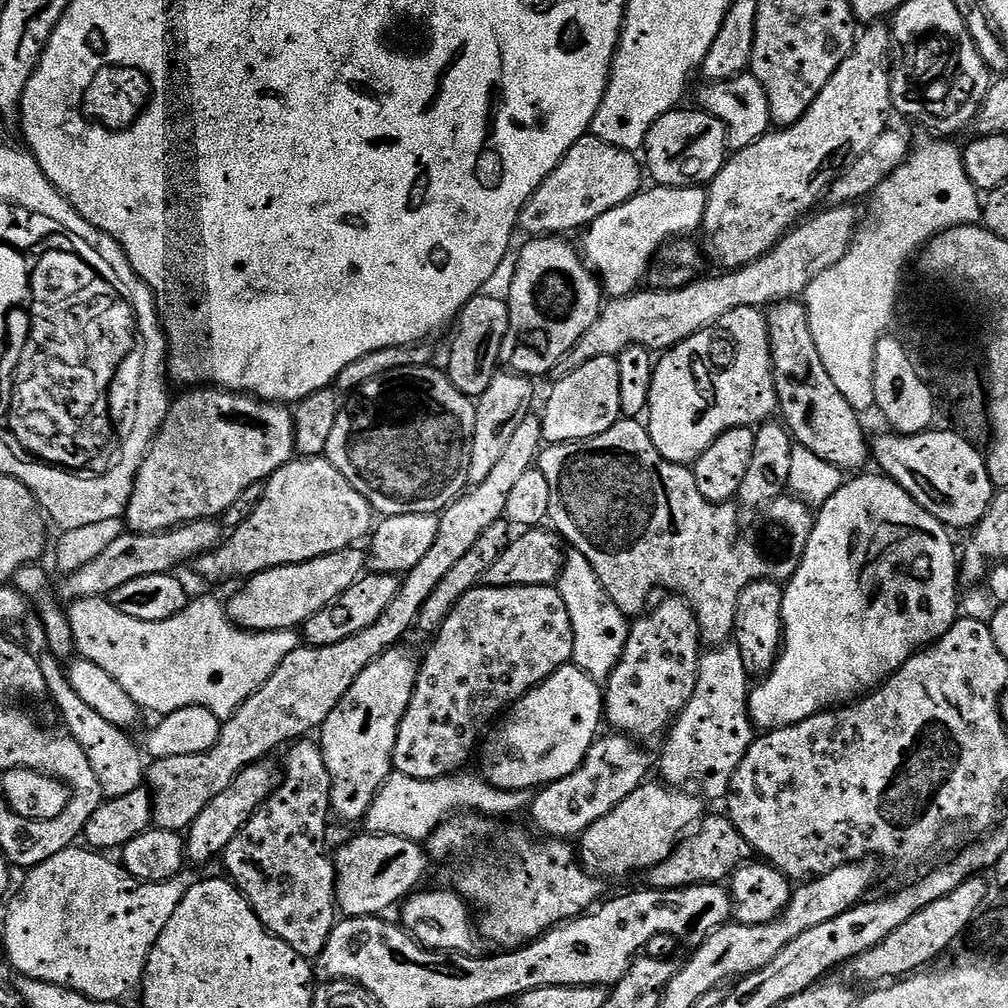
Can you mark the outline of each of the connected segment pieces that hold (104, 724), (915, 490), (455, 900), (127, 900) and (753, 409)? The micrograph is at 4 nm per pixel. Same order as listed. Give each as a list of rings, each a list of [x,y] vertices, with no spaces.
[[[47,650],[41,651],[37,660],[46,679],[47,695],[51,697],[57,708],[62,712],[62,718],[68,726],[67,733],[75,747],[86,754],[94,776],[98,779],[101,795],[108,800],[122,798],[130,791],[141,787],[146,770],[145,761],[138,756],[138,750],[128,738],[129,733],[107,722],[106,718],[92,710],[86,702],[75,693],[67,678],[67,671],[59,657]]]
[[[938,428],[913,436],[901,436],[891,430],[884,430],[881,436],[873,435],[870,440],[871,459],[874,464],[876,460],[877,466],[880,467],[877,469],[894,482],[898,482],[898,486],[902,486],[902,490],[906,490],[906,494],[910,494],[910,498],[914,498],[914,502],[922,506],[922,510],[934,514],[934,518],[938,518],[949,529],[975,529],[991,506],[992,497],[998,491],[996,485],[992,483],[992,472],[988,469],[985,453],[981,449],[979,452],[972,445],[975,443],[963,431],[947,432],[944,428]]]
[[[417,890],[403,901],[399,923],[424,948],[432,952],[460,952],[464,956],[482,956],[486,941],[474,919],[473,909],[460,895],[449,892]]]
[[[73,846],[62,850],[62,854],[54,854],[54,858],[46,858],[46,862],[42,862],[25,875],[28,877],[25,878],[24,885],[20,888],[20,893],[9,902],[8,913],[4,916],[4,952],[8,955],[8,960],[12,963],[12,968],[16,971],[16,974],[38,982],[57,984],[63,988],[74,990],[86,998],[101,1000],[102,1002],[123,1001],[123,996],[135,984],[137,987],[143,981],[144,967],[148,961],[148,956],[152,952],[154,942],[158,942],[162,930],[166,930],[166,922],[170,922],[174,910],[178,910],[178,902],[182,902],[184,895],[192,889],[193,884],[197,883],[198,876],[188,872],[189,870],[184,870],[181,871],[179,876],[175,876],[173,880],[167,880],[161,884],[147,884],[131,876],[124,868],[123,863],[116,861],[115,864],[114,861],[108,859],[112,858],[95,850],[89,850],[84,846]]]
[[[739,308],[656,360],[646,427],[662,458],[692,466],[726,430],[759,426],[777,412],[768,317],[759,308]]]

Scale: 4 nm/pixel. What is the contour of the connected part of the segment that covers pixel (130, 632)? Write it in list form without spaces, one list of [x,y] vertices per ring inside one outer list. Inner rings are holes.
[[[212,596],[189,599],[182,614],[174,614],[174,618],[166,618],[162,622],[130,618],[130,614],[114,610],[107,598],[73,600],[67,613],[76,652],[83,659],[94,662],[94,666],[102,666],[102,670],[106,670],[106,674],[110,674],[110,678],[114,678],[114,682],[118,682],[118,686],[122,686],[122,690],[126,690],[126,694],[130,694],[145,713],[167,714],[197,704],[218,717],[232,716],[267,682],[270,674],[278,670],[280,663],[302,644],[301,633],[296,630],[249,632],[247,628],[240,628],[228,619],[225,605],[219,604]]]

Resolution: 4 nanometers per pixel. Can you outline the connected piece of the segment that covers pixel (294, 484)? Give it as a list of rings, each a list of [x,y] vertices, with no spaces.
[[[293,458],[268,477],[258,510],[254,510],[254,514],[250,514],[242,526],[231,529],[226,539],[217,544],[212,552],[200,553],[194,561],[194,567],[204,580],[239,581],[271,568],[306,562],[322,554],[334,554],[343,548],[359,545],[359,540],[363,541],[373,527],[374,513],[367,498],[358,494],[358,490],[346,482],[344,475],[331,462],[326,458]]]

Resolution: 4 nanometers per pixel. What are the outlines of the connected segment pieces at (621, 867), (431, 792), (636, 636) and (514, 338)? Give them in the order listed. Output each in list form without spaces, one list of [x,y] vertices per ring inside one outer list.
[[[652,783],[641,784],[634,794],[618,802],[610,814],[598,818],[598,822],[579,837],[578,859],[593,876],[607,881],[624,880],[635,872],[647,873],[649,868],[671,856],[685,833],[705,815],[706,804],[699,795],[691,796],[691,791]]]
[[[393,771],[378,790],[370,810],[364,816],[363,827],[368,827],[365,829],[373,836],[393,836],[426,842],[438,825],[457,814],[475,812],[489,818],[501,818],[500,816],[512,816],[523,808],[525,811],[532,807],[534,792],[531,788],[515,792],[494,786],[483,775],[464,775],[453,774],[433,780],[419,780],[410,778],[410,774]]]
[[[672,594],[664,599],[668,600],[656,609],[635,617],[622,658],[602,688],[604,720],[612,723],[617,733],[627,734],[637,742],[663,737],[690,702],[698,682],[702,641],[696,616],[679,596]]]
[[[563,235],[542,236],[529,239],[528,245],[520,252],[516,260],[516,269],[512,272],[512,285],[508,288],[506,299],[510,326],[506,330],[506,338],[502,342],[500,362],[505,369],[514,371],[520,376],[537,378],[555,373],[558,362],[568,355],[568,351],[576,345],[578,338],[594,326],[602,307],[602,285],[595,272],[588,267],[583,255],[571,244],[571,239]]]

